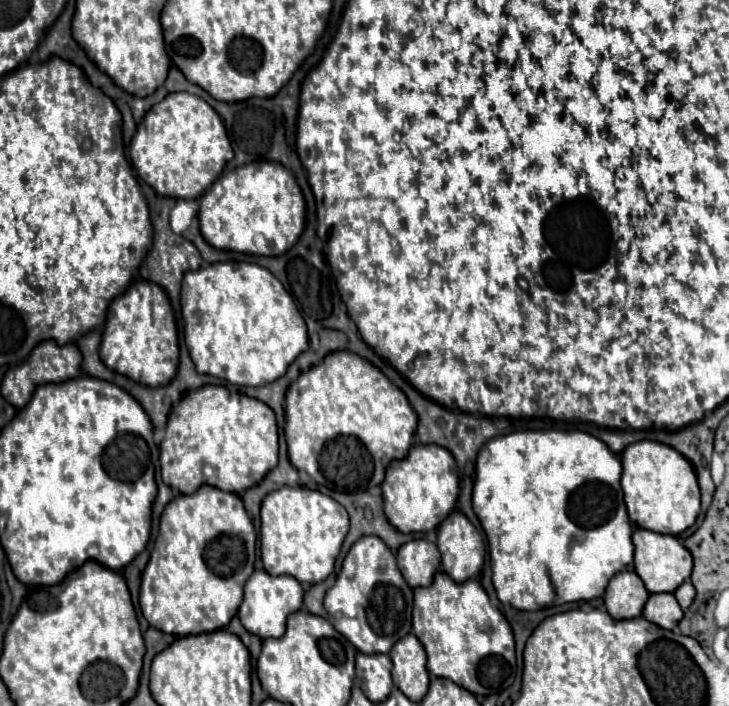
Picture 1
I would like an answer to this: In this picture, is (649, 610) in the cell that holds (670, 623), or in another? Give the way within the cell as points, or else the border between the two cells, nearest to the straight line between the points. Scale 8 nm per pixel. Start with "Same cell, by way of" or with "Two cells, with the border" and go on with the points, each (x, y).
Same cell, by way of (658, 620)

